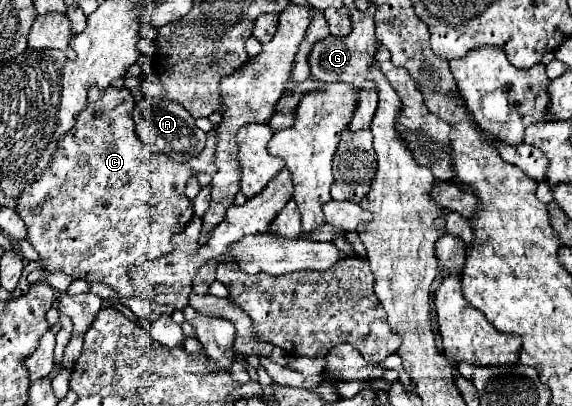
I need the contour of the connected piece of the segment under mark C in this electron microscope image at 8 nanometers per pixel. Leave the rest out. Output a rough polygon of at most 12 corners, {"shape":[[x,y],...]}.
{"shape":[[130,90],[86,110],[16,208],[46,270],[134,294],[194,216]]}

